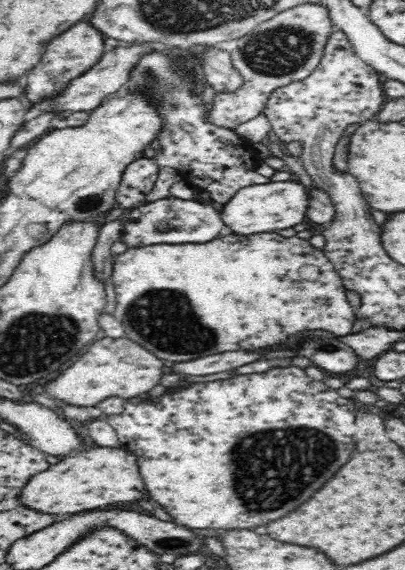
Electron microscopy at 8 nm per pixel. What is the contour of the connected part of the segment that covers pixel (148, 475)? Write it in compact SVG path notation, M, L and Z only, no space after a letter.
M276 367L270 368L263 373L248 374L248 376L234 376L228 380L212 380L212 382L198 382L178 392L168 391L164 393L160 402L156 404L130 404L125 405L120 415L104 416L104 419L114 427L117 437L125 450L136 456L136 464L140 468L140 476L146 484L148 494L160 502L168 514L176 516L174 522L195 531L208 531L214 533L218 529L249 528L262 530L266 522L272 522L296 506L304 504L314 490L318 490L328 478L334 476L334 472L348 462L350 448L354 452L352 432L356 430L357 405L352 398L342 397L334 388L328 388L325 383L312 380L306 375L304 369L299 367Z

